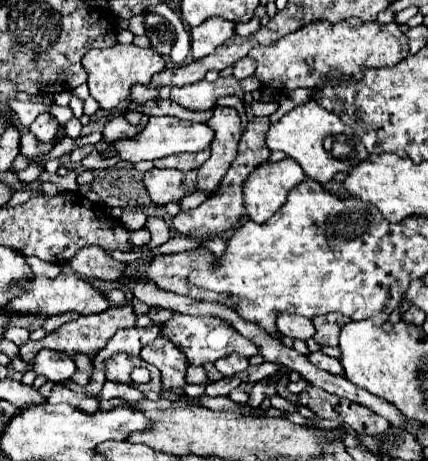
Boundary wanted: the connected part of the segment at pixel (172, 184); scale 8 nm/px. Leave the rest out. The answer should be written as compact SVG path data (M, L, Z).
M151 168L145 172L145 186L151 190L151 200L159 206L169 200L181 200L183 196L191 194L195 190L195 178L197 170L181 172L181 170L159 170Z

